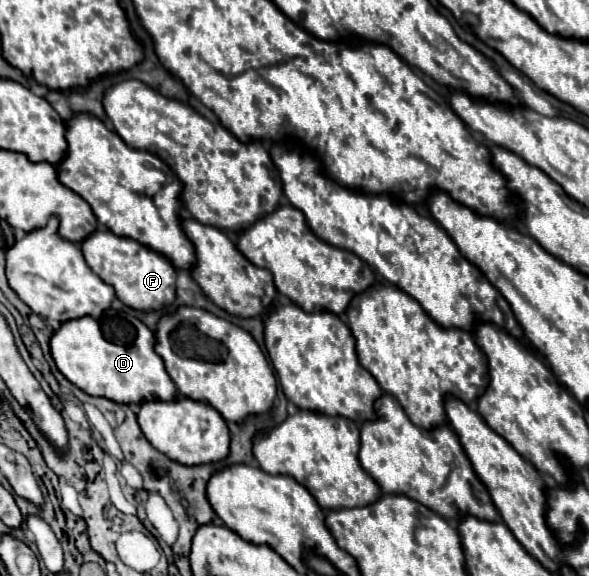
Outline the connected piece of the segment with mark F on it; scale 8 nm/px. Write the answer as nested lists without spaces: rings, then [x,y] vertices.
[[[95,231],[91,237],[87,237],[81,243],[83,257],[87,265],[109,285],[113,285],[117,299],[123,301],[123,305],[135,309],[135,311],[159,311],[175,301],[175,267],[165,259],[163,255],[151,251],[149,247],[117,237],[111,231]]]

